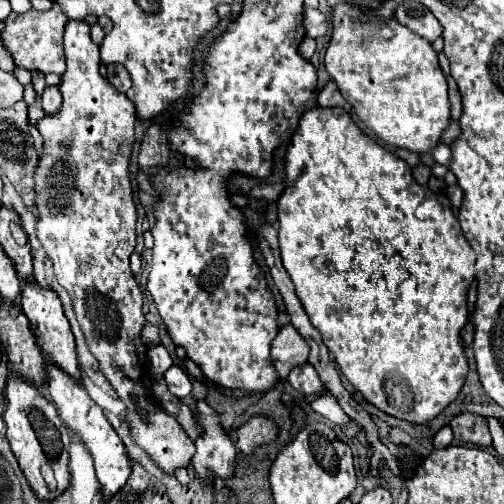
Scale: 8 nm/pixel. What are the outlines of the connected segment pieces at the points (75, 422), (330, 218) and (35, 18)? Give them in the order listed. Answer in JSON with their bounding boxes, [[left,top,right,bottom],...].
[[46,362,130,498],[278,108,476,424],[2,2,66,76]]

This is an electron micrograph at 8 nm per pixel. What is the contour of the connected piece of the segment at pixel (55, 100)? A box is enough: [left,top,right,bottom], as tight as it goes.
[42,86,62,116]

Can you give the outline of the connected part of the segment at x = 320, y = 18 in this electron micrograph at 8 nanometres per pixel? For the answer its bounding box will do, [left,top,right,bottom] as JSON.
[304,8,329,39]

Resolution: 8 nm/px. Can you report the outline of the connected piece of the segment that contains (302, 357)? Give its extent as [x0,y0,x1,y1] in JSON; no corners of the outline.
[272,324,310,380]

